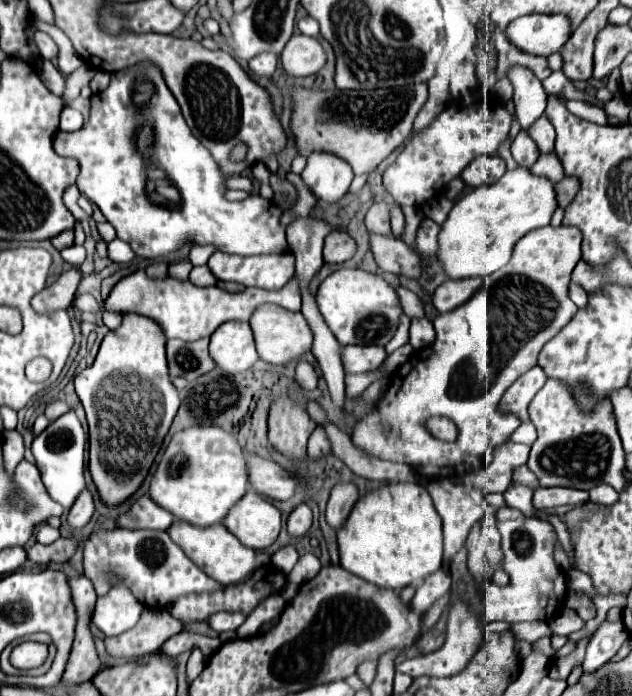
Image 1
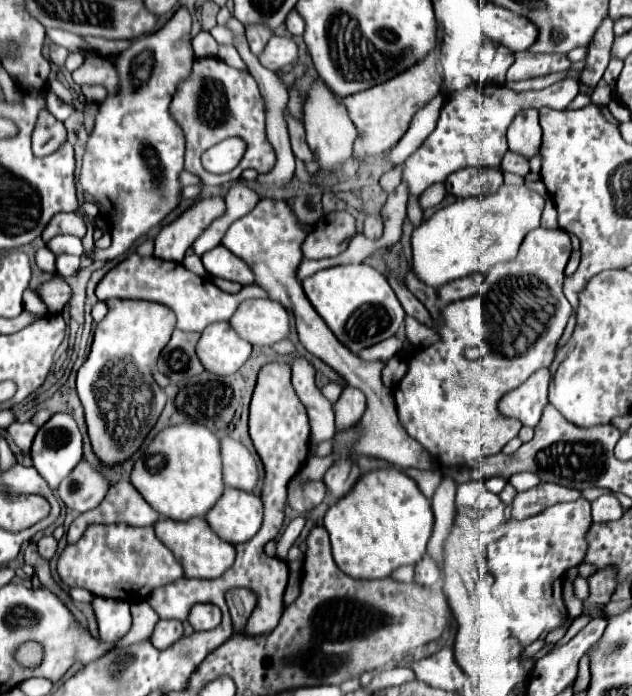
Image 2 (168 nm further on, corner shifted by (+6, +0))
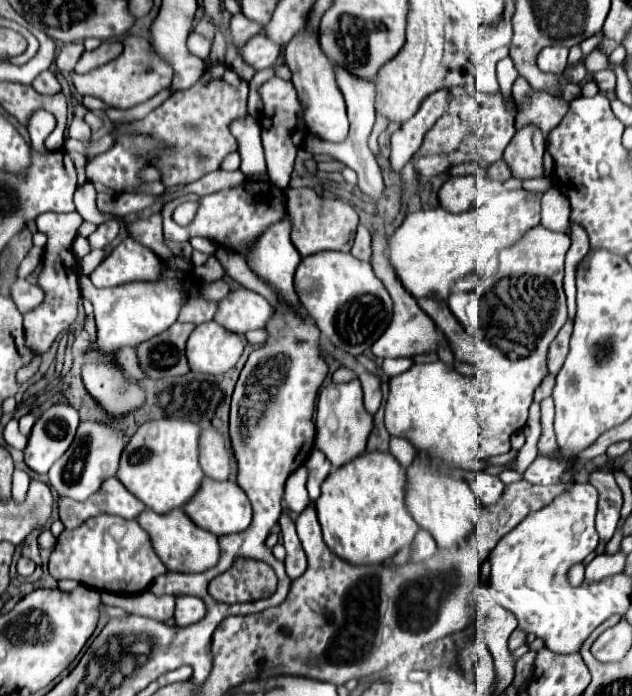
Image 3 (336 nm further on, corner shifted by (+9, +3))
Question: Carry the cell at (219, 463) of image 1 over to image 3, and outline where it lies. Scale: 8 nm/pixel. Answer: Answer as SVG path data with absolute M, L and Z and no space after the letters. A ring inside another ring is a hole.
M161 418L145 422L125 446L117 478L123 480L133 496L159 514L183 508L197 494L205 478L199 468L199 436L199 424L189 420Z

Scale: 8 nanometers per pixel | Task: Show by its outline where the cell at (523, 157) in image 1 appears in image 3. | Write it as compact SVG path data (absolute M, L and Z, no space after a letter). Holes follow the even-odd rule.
M499 160L499 162L495 162L495 164L489 166L487 176L491 180L495 180L495 182L505 182L505 180L511 178L511 168L507 168L507 164L503 164L503 160Z

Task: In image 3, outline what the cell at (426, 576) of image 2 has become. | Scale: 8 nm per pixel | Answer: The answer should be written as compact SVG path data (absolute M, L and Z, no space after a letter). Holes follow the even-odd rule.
M421 530L415 536L415 542L411 546L411 560L413 562L423 562L423 560L431 558L435 552L437 552L437 546L435 546L433 536L427 530Z

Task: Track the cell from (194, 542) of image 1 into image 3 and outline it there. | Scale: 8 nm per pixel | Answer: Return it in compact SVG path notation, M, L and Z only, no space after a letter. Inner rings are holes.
M179 508L167 514L145 510L141 512L137 522L143 526L143 530L147 530L147 534L151 536L153 550L171 572L187 572L187 574L203 572L219 562L219 538L213 532L197 528L197 524L193 524L189 516Z

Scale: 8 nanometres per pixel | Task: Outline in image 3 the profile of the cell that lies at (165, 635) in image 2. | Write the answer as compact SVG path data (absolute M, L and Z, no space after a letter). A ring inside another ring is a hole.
M149 590L135 596L101 594L101 602L107 606L125 608L131 614L139 614L157 622L169 622L175 614L175 596L153 596Z

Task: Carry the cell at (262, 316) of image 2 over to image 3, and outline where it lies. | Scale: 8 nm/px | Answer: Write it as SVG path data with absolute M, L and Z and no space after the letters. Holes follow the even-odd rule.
M237 288L219 302L215 322L235 334L247 334L249 330L265 328L273 316L271 304L247 288Z

